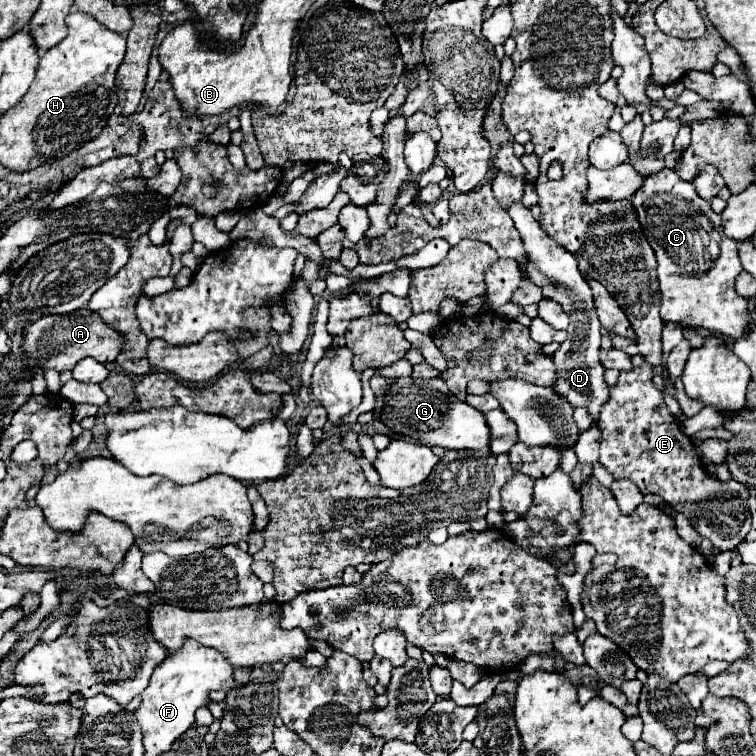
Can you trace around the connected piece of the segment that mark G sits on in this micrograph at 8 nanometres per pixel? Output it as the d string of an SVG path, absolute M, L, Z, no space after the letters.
M441 376L429 380L399 378L387 392L389 422L385 422L393 432L409 436L415 442L427 446L441 446L445 450L483 450L489 452L489 426L485 414L469 406L467 402L453 396Z

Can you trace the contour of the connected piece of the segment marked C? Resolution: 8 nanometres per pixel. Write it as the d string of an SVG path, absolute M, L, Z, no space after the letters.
M663 168L657 174L645 178L643 186L633 196L633 206L639 214L641 228L657 256L657 278L661 290L661 318L685 328L705 328L731 336L733 340L747 334L747 300L735 292L735 278L743 270L737 256L737 242L723 234L721 216L711 210L711 204L695 192L695 186L681 180L675 170Z

